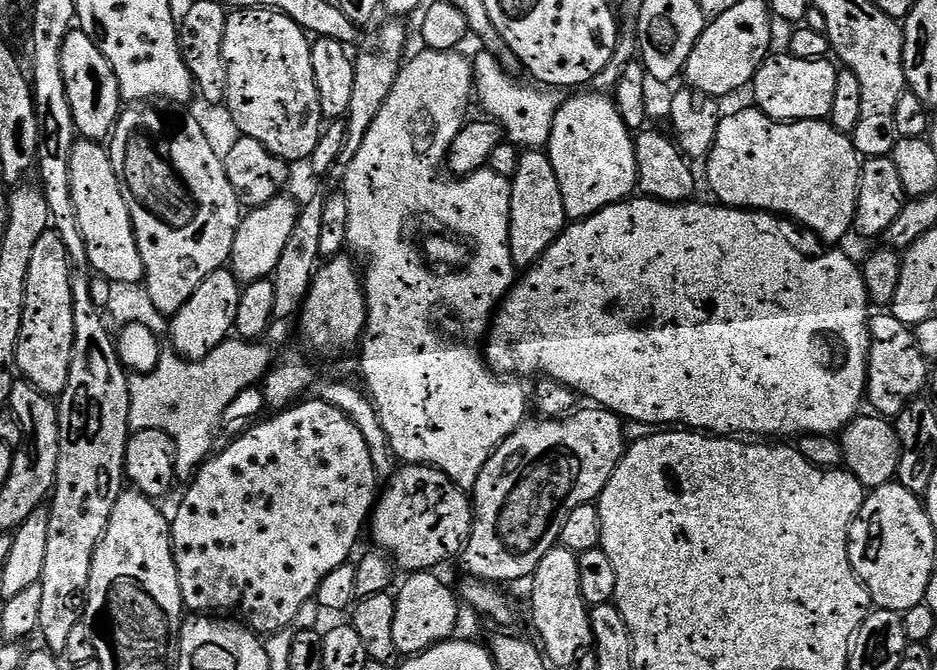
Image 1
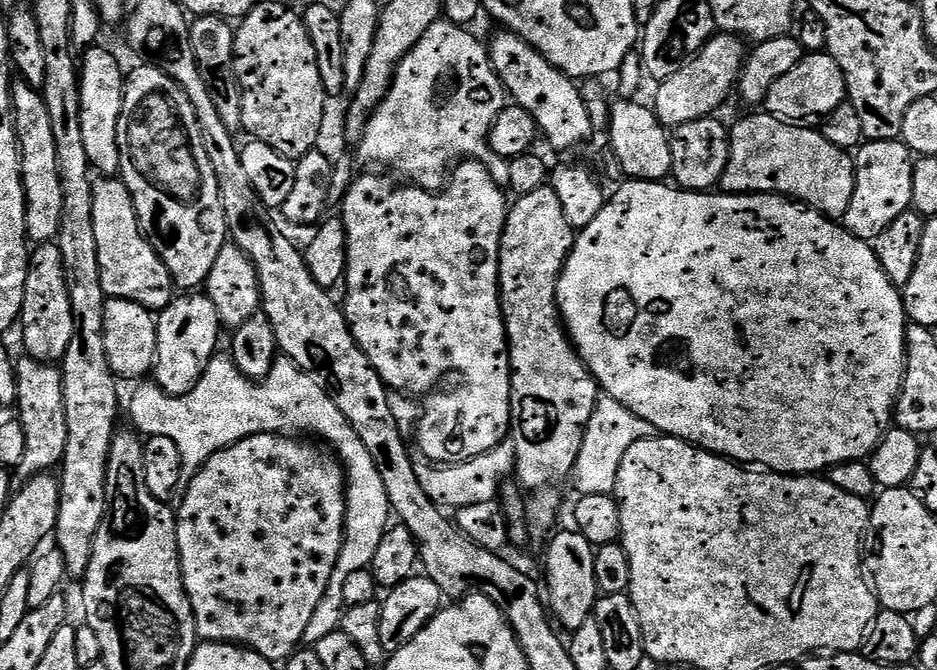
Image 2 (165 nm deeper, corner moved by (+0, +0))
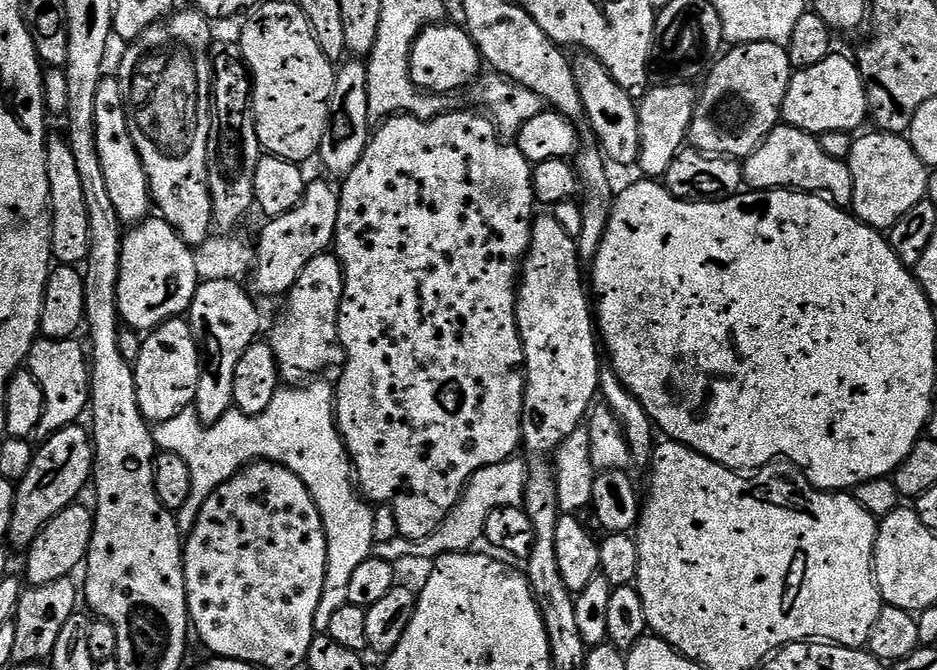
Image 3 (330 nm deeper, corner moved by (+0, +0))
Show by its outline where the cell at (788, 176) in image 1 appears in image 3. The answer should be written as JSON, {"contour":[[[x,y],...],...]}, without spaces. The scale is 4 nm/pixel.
{"contour":[[[779,123],[749,154],[742,164],[744,183],[752,190],[797,190],[813,194],[826,194],[833,204],[851,205],[852,175],[847,163],[830,158],[822,150],[819,139],[811,132],[803,132],[786,123]]]}

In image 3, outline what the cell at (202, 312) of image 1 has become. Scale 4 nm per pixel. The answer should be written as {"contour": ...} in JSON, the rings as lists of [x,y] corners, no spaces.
{"contour":[[[173,318],[153,328],[141,339],[141,352],[138,354],[134,371],[136,374],[136,393],[138,406],[149,425],[155,426],[189,411],[196,403],[196,387],[200,377],[200,345],[192,333],[192,325],[184,318]]]}

